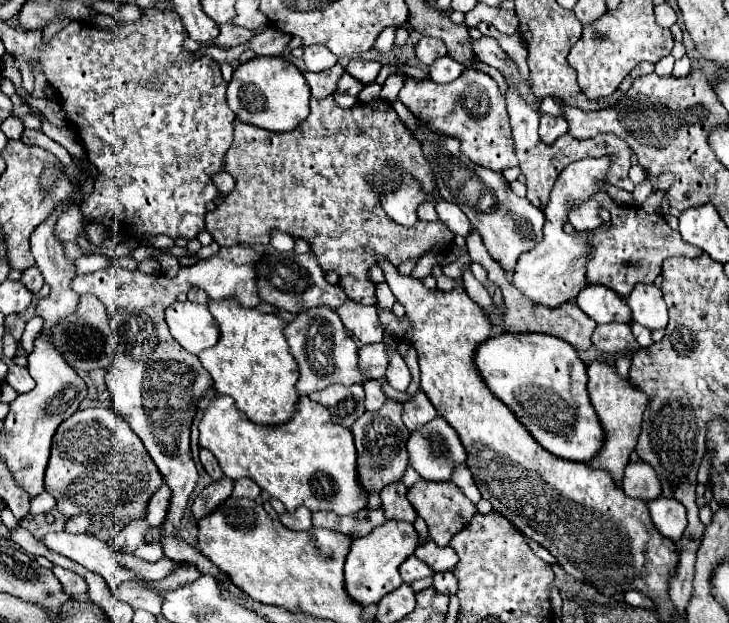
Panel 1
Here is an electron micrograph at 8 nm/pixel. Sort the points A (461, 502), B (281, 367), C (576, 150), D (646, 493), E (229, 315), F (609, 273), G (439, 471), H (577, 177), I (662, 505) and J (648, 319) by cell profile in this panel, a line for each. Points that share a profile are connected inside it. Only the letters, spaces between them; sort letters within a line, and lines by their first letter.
A
B E
C
D
F
G
H
I
J

